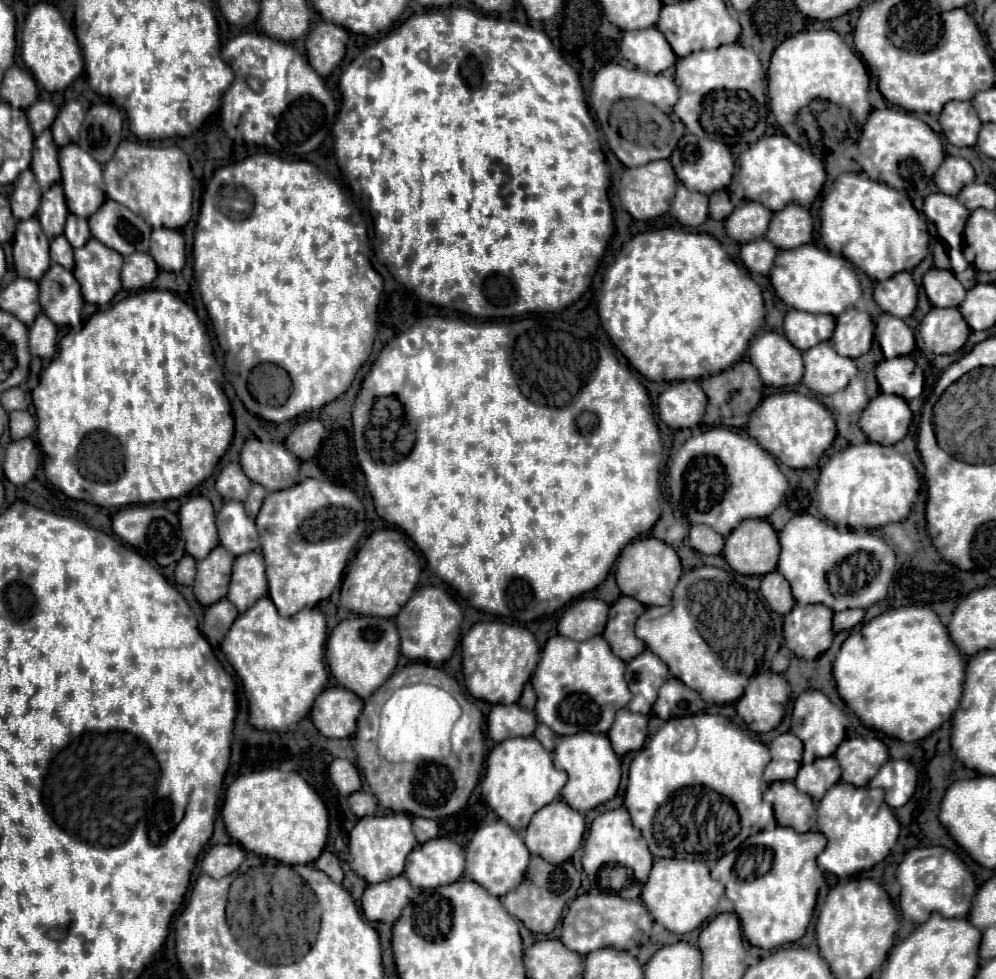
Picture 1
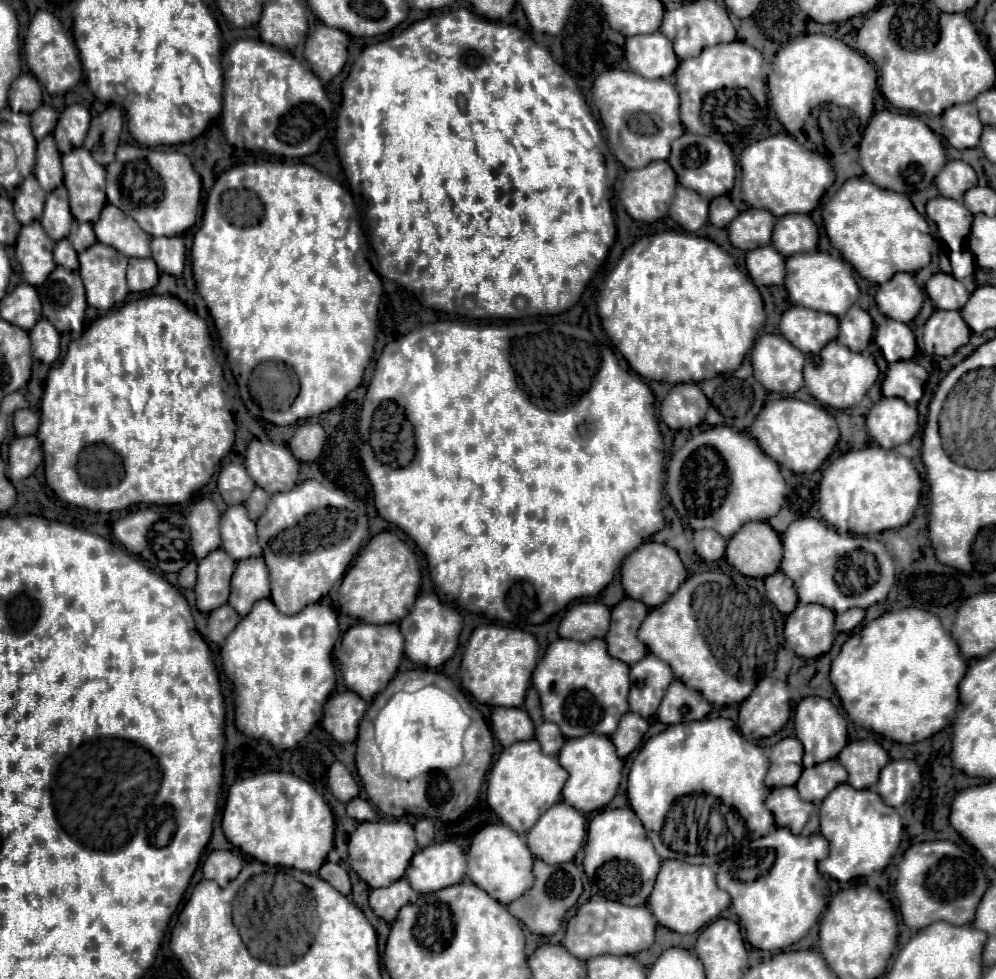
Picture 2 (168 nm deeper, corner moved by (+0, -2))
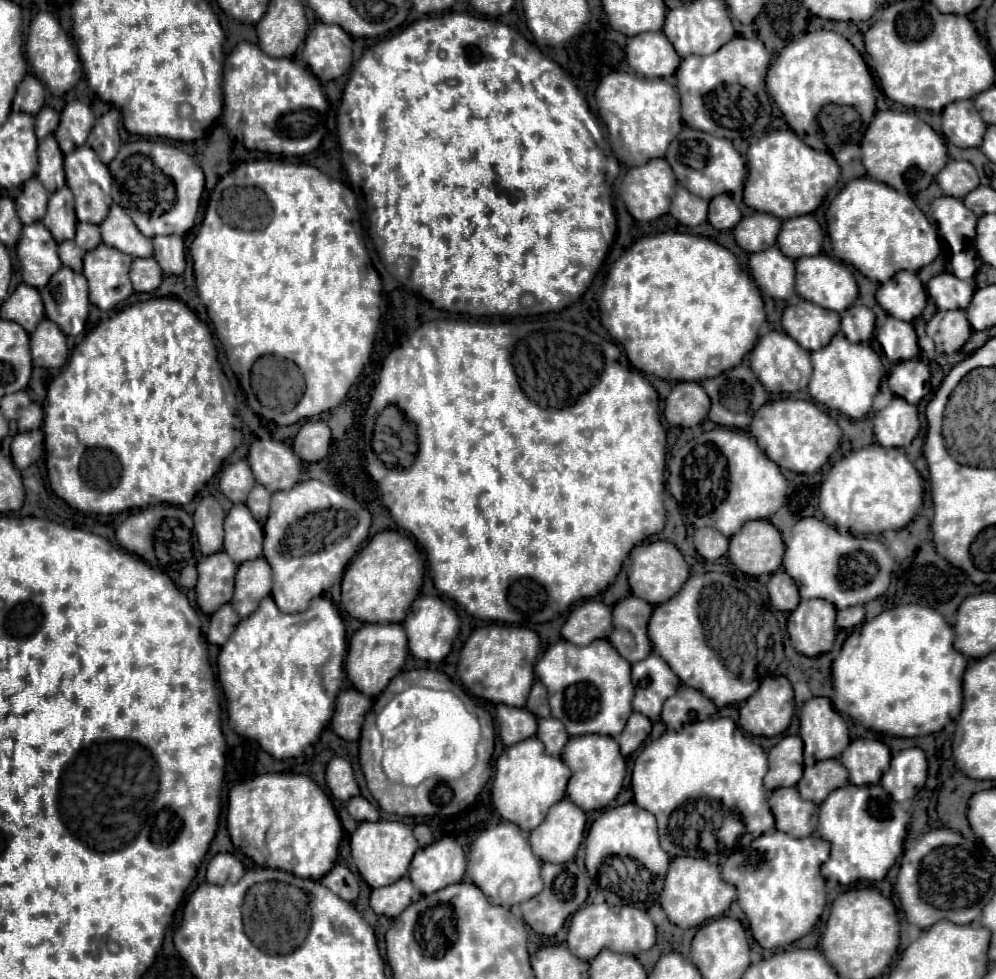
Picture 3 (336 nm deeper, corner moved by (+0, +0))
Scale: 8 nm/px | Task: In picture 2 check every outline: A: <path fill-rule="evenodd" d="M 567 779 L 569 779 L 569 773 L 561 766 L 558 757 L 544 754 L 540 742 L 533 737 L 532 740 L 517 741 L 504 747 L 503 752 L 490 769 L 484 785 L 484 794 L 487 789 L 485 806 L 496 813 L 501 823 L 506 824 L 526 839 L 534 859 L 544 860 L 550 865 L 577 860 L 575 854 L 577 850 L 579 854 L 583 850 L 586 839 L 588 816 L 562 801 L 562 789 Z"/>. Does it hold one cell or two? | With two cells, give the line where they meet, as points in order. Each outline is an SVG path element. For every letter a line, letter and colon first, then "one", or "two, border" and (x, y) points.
A: two, border (561, 801), (559, 800), (549, 807), (536, 820), (525, 837)

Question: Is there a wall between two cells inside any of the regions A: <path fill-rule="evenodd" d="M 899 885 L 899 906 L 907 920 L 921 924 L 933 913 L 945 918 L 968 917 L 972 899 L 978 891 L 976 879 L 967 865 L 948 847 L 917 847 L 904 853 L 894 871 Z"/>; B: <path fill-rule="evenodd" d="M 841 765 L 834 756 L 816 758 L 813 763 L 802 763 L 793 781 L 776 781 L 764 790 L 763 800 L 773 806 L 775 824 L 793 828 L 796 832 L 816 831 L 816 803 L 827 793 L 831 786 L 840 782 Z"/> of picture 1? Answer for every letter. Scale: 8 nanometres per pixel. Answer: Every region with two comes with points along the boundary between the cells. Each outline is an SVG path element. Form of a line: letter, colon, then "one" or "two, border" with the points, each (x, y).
A: one
B: two, border (793, 781), (793, 784), (815, 803)

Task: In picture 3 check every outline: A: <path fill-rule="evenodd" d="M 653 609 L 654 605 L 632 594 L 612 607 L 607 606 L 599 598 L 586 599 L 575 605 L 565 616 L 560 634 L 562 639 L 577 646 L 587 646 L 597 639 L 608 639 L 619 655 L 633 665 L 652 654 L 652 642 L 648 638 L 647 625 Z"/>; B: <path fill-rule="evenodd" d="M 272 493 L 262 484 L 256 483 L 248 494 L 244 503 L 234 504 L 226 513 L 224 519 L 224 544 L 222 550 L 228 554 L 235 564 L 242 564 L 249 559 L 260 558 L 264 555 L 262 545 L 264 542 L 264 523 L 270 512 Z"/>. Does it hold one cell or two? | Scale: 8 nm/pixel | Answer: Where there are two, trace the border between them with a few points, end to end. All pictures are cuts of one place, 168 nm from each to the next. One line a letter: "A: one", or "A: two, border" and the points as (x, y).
A: two, border (612, 607), (611, 623), (613, 626), (608, 638)
B: two, border (244, 502), (250, 514), (262, 526)

